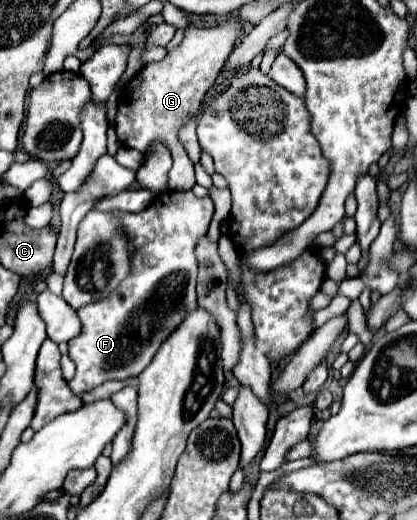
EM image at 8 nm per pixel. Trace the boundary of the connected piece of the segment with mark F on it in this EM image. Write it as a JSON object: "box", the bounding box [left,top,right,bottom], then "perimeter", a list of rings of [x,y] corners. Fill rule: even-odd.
{"box":[69,190,215,394],"perimeter":[[[169,190],[169,194],[157,196],[149,208],[137,214],[115,210],[129,236],[133,274],[107,300],[77,310],[83,330],[69,342],[69,358],[77,366],[69,382],[75,394],[87,392],[107,380],[139,376],[151,362],[155,348],[167,338],[167,332],[183,320],[189,308],[197,306],[195,244],[207,234],[215,206],[209,196],[197,198],[193,190]]]}

